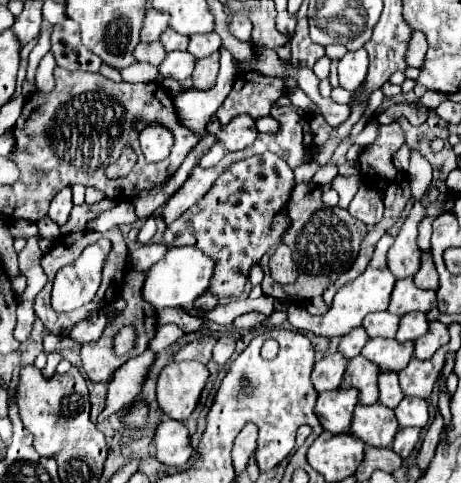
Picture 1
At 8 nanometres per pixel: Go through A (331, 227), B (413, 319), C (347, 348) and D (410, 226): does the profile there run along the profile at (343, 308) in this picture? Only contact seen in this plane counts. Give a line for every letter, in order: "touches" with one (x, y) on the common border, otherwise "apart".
A: touches (298, 302)
B: apart
C: touches (350, 330)
D: touches (386, 261)

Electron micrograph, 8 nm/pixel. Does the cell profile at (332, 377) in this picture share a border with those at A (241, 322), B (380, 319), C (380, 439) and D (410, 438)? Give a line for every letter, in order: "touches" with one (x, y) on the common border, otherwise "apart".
A: apart
B: apart
C: apart
D: apart

